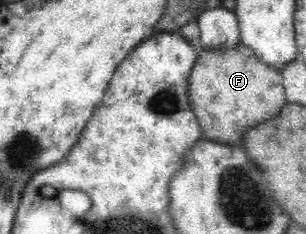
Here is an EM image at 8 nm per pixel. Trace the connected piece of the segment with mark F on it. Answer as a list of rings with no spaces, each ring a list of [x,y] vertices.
[[[242,43],[237,49],[223,51],[206,51],[197,57],[197,64],[190,72],[188,100],[190,108],[196,114],[198,124],[201,125],[202,138],[219,144],[240,145],[242,137],[249,129],[274,120],[287,105],[282,74],[262,64],[253,51],[247,49]]]

